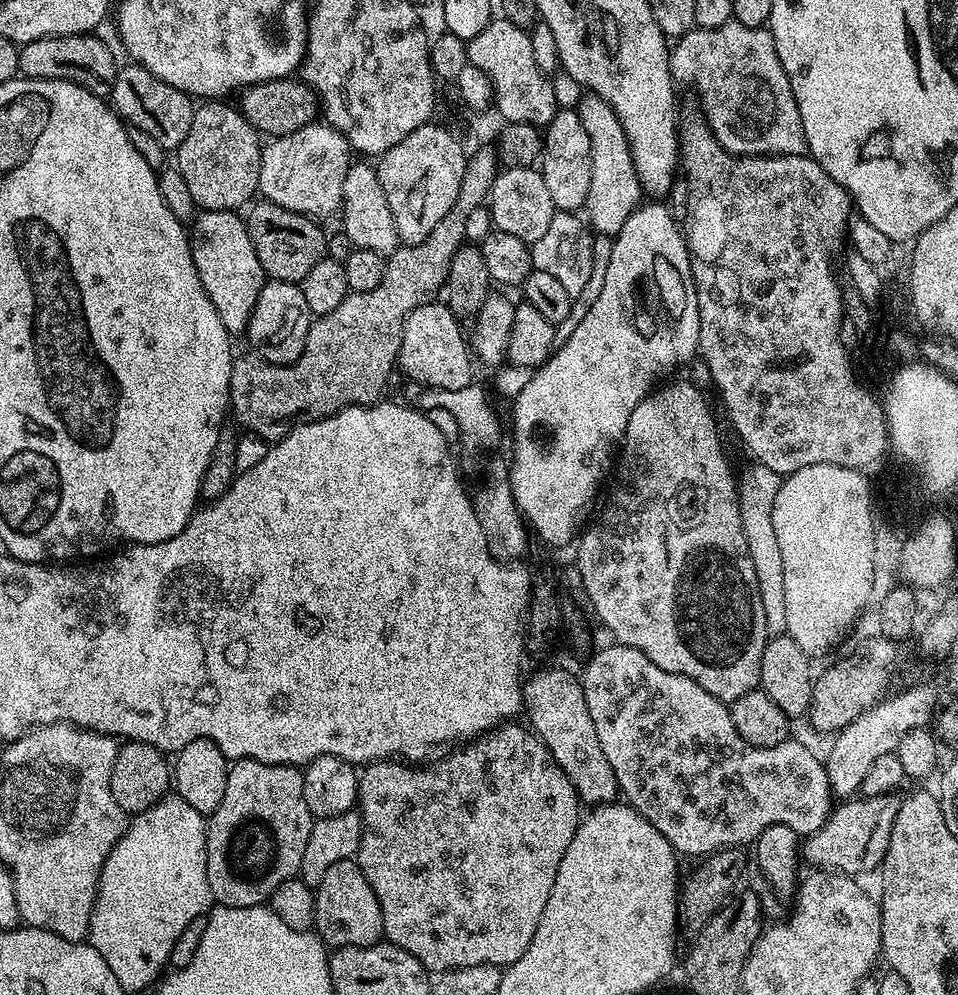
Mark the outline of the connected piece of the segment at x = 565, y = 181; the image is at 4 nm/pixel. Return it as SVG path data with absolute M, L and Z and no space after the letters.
M561 107L546 125L538 171L557 211L579 211L588 201L590 186L590 136L577 109Z

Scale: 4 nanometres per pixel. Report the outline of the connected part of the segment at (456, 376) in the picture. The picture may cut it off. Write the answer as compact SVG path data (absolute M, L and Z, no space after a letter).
M433 302L418 306L418 310L414 310L404 323L398 357L399 371L404 371L414 383L425 384L428 390L460 390L473 383L474 360L470 355L465 329L463 332L460 326L461 321L444 304Z

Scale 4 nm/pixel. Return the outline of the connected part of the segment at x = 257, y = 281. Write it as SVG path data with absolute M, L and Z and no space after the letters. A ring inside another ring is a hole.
M226 210L201 211L190 225L190 243L198 278L202 278L202 290L206 290L210 302L214 302L222 326L226 326L229 334L247 333L254 302L258 302L266 277L262 262L258 262L254 242L250 242L245 217Z

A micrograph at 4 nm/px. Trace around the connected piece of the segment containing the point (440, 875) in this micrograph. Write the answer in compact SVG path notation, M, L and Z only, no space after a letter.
M505 722L500 727L484 733L483 736L476 737L475 740L453 747L447 753L449 756L445 760L433 759L423 766L409 766L399 759L389 758L377 760L359 773L356 795L360 821L364 823L364 829L360 839L360 848L354 859L359 864L362 874L366 874L366 882L370 882L378 898L387 943L406 950L406 954L418 958L420 965L427 968L429 973L439 974L462 966L482 966L483 964L507 966L513 964L518 958L522 958L522 954L526 954L534 938L534 930L538 930L542 910L546 910L550 890L554 890L554 878L558 874L558 866L582 819L582 811L580 812L582 801L576 795L570 778L566 778L558 762L554 762L548 747L543 744L531 727L516 723Z

